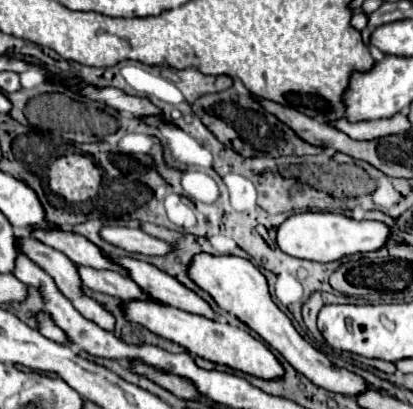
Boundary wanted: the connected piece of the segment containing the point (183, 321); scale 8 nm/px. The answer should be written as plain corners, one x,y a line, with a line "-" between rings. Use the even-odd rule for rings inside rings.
151,301
125,303
125,317
129,321
135,321
135,323
147,327
149,331
161,335
163,339
169,339
173,343
183,345
191,355
199,355
207,361
227,365
231,369
243,371
247,375
259,377
259,379
281,379
285,375
283,365
277,361
277,357
269,351
269,347
263,341
251,337
247,331
233,327
225,321
211,321
207,317
183,313
181,309
161,305
161,303
151,303

